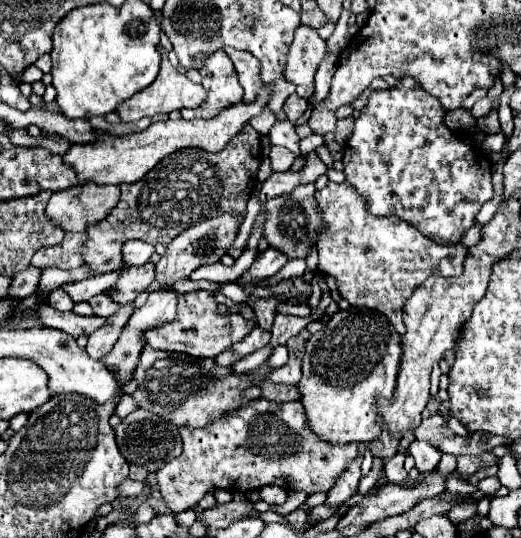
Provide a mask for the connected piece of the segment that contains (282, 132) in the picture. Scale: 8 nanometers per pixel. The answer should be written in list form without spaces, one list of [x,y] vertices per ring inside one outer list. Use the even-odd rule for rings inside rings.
[[[279,118],[279,120],[275,122],[275,126],[271,128],[271,132],[269,132],[269,140],[271,140],[271,144],[289,148],[297,158],[301,156],[299,136],[297,136],[297,132],[295,132],[295,124],[291,124],[289,120]]]

